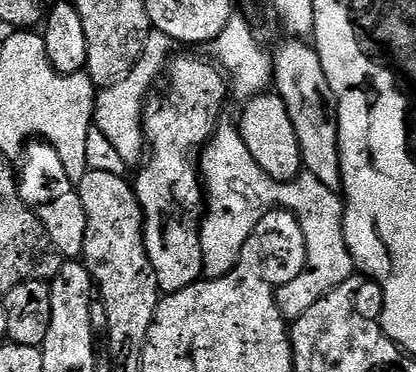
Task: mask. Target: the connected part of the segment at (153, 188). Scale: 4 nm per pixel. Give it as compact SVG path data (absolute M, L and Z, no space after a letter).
M176 56L167 69L169 90L162 97L150 96L145 106L143 128L151 146L151 156L136 170L135 188L145 216L147 255L155 271L157 288L165 295L191 287L202 280L205 271L200 222L203 182L189 152L204 146L212 136L222 112L225 93L227 97L226 74L212 60L209 61Z

